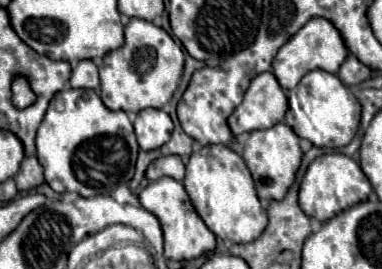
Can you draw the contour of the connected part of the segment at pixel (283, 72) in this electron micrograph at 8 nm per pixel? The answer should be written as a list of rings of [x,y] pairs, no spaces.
[[[317,17],[317,19],[311,19],[307,25],[303,25],[303,27],[277,51],[277,55],[275,55],[275,59],[273,59],[271,71],[273,71],[275,79],[279,81],[279,85],[281,85],[283,89],[293,89],[293,87],[299,83],[299,79],[301,79],[307,71],[311,71],[311,69],[323,69],[323,71],[329,71],[329,73],[337,73],[337,69],[339,69],[339,65],[345,61],[347,53],[349,53],[349,51],[347,51],[345,43],[343,43],[339,31],[333,27],[333,23],[327,21],[327,19]]]

